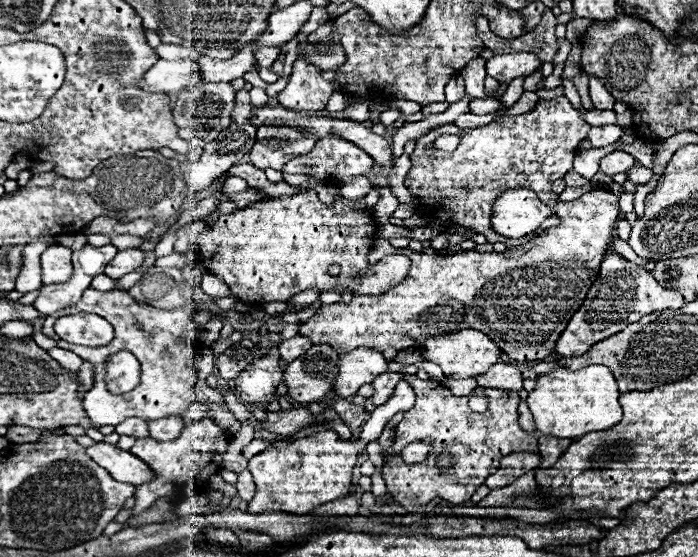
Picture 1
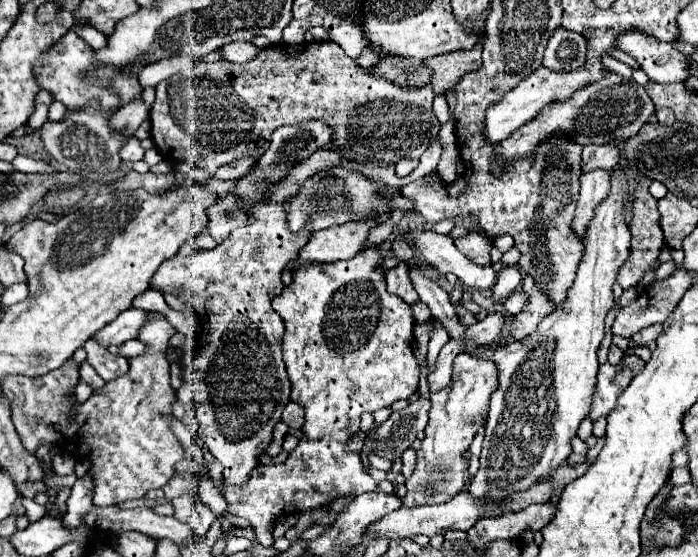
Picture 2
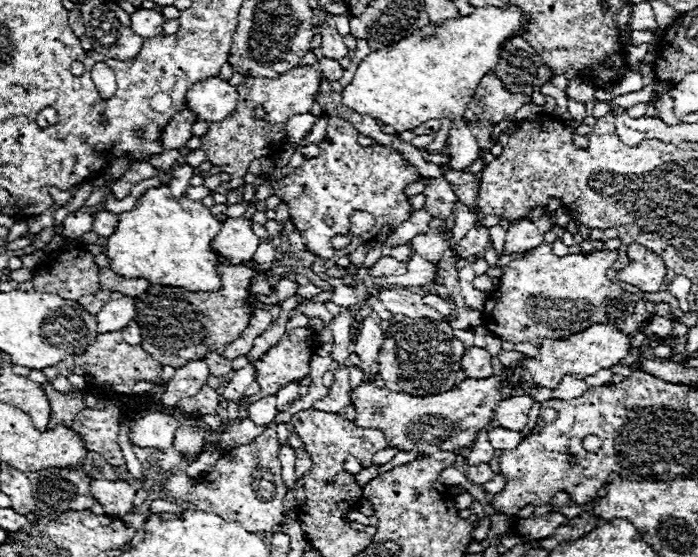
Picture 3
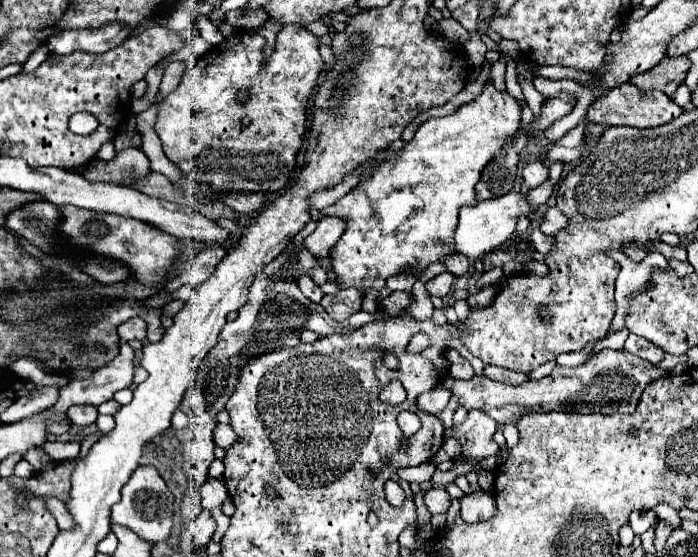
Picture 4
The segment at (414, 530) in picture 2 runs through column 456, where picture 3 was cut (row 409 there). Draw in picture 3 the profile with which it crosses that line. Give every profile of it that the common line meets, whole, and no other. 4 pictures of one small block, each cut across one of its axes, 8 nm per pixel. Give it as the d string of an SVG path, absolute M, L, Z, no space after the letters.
M510 396L506 400L500 400L494 408L494 426L520 432L526 426L528 410L532 408L532 404L534 398L530 396Z

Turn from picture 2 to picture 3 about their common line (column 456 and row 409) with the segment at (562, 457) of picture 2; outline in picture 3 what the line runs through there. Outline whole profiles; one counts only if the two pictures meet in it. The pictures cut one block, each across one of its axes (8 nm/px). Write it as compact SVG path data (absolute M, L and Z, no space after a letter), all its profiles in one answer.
M344 366L334 370L334 384L330 386L328 396L322 398L322 400L316 400L312 404L312 408L324 410L324 412L338 412L344 406L352 404L352 398L350 398L352 388L348 384L348 374L350 374L350 368L344 368Z

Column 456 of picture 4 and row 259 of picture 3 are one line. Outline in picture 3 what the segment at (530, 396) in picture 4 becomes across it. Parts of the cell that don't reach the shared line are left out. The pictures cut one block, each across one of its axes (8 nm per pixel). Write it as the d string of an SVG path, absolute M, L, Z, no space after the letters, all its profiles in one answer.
M386 256L386 258L380 258L370 270L368 274L374 276L374 278L384 278L384 276L402 276L406 274L408 268L406 268L406 262L400 262L392 256Z

